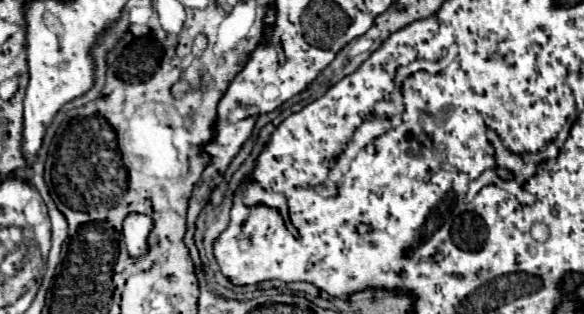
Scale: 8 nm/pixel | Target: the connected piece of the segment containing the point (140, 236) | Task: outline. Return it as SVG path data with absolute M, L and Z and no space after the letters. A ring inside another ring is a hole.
M128 215L128 219L122 225L122 231L130 257L146 253L146 237L150 229L152 229L152 219L148 215Z

